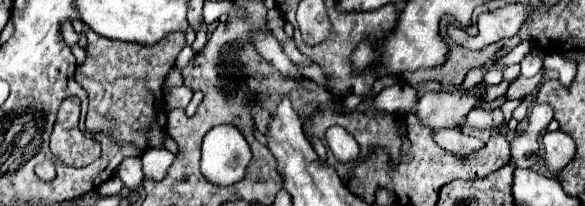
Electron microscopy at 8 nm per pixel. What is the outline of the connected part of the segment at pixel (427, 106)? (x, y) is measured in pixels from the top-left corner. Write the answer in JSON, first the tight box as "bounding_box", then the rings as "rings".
{"bounding_box":[417,82,485,128],"rings":[[[485,82],[455,92],[425,92],[417,102],[417,114],[431,128],[461,128],[465,116],[485,96]]]}

